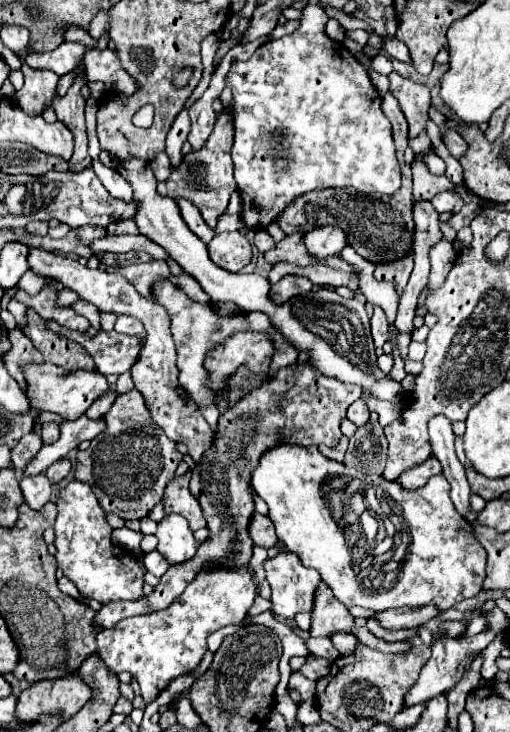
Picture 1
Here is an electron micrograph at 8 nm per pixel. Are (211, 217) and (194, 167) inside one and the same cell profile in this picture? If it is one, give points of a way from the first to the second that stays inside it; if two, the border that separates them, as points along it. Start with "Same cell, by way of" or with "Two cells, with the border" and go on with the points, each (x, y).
Same cell, by way of (194, 195)

